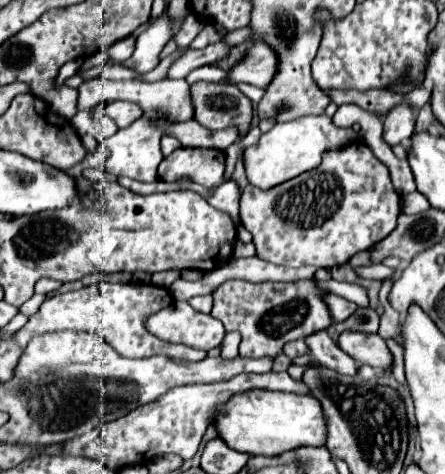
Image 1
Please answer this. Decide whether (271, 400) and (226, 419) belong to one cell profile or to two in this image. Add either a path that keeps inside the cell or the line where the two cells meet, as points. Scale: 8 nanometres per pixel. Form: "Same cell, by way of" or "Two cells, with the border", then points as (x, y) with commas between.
Same cell, by way of (250, 421)

